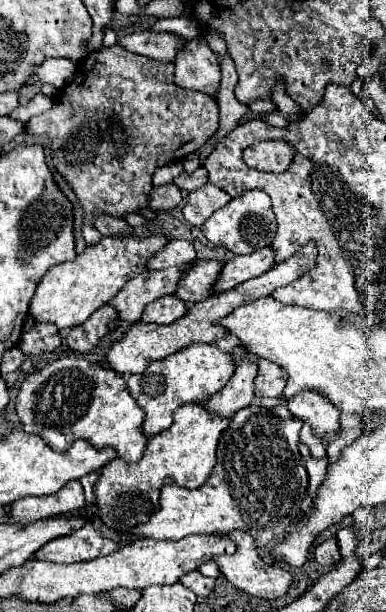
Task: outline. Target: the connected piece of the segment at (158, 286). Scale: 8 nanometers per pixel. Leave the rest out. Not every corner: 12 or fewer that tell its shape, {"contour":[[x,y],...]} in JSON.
{"contour":[[191,263],[143,271],[109,301],[123,321],[175,293]]}

